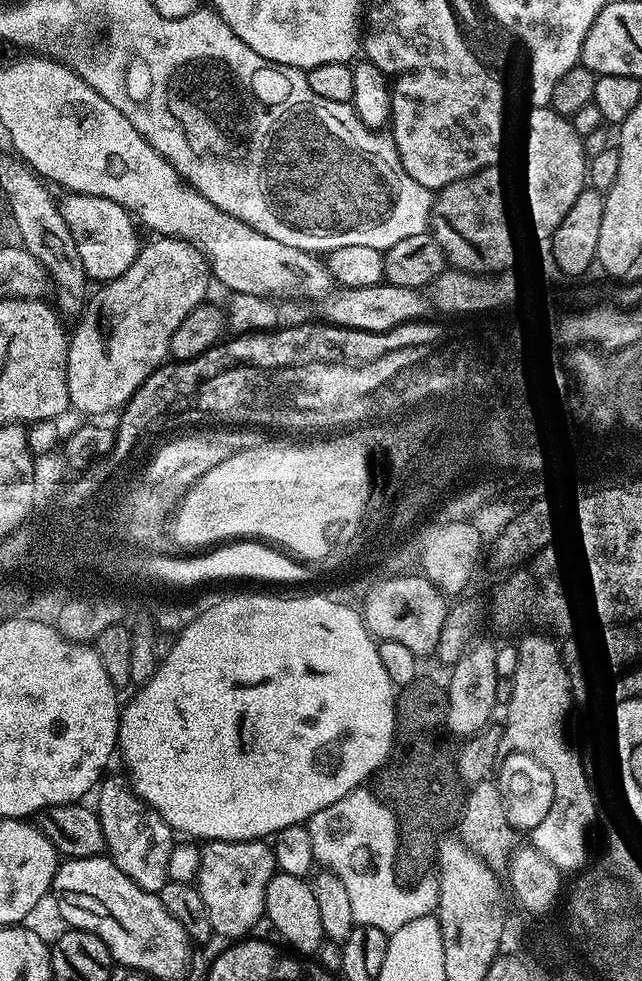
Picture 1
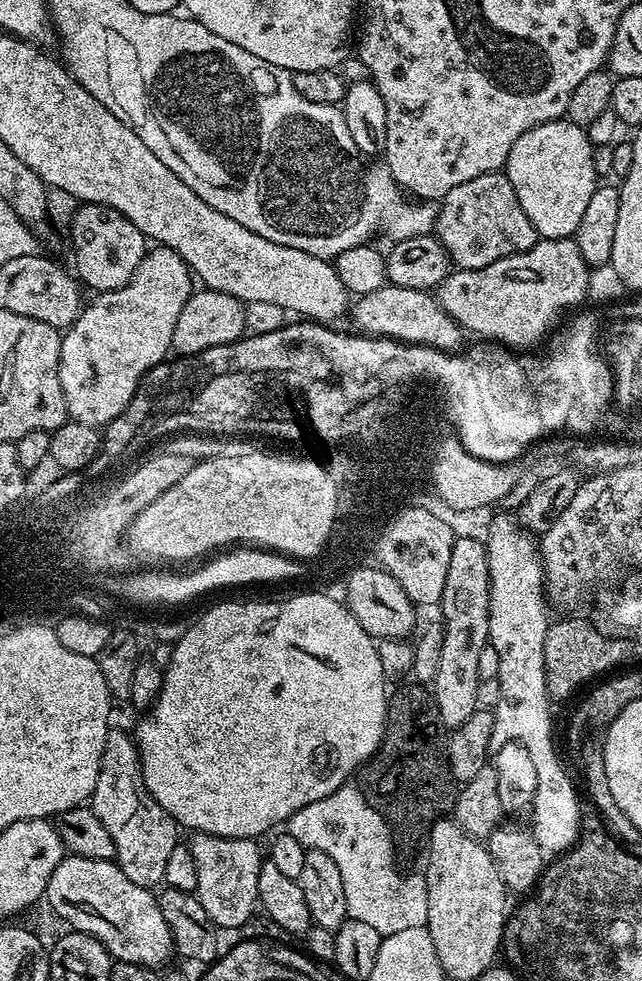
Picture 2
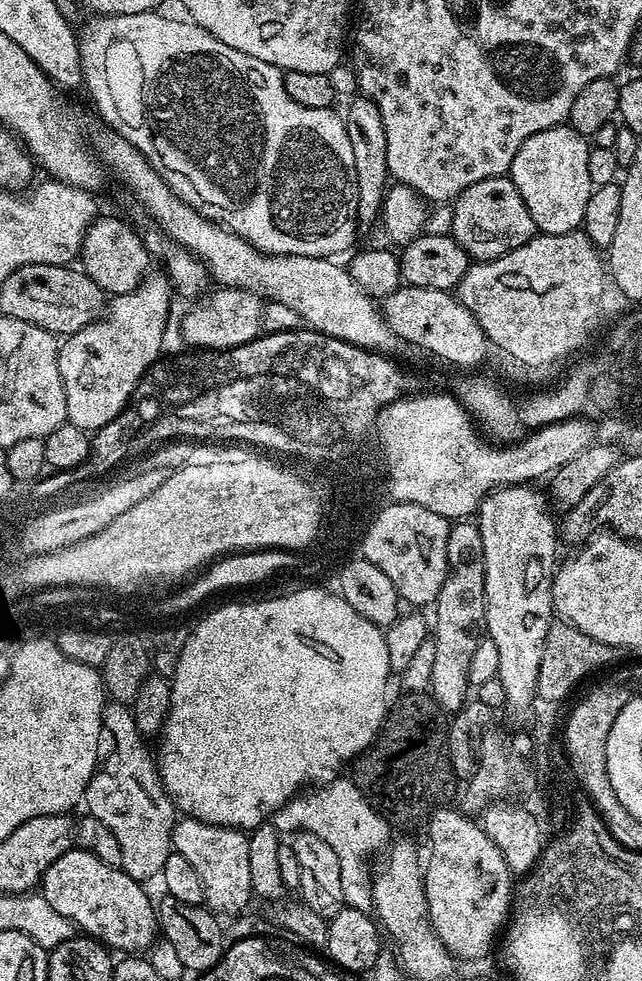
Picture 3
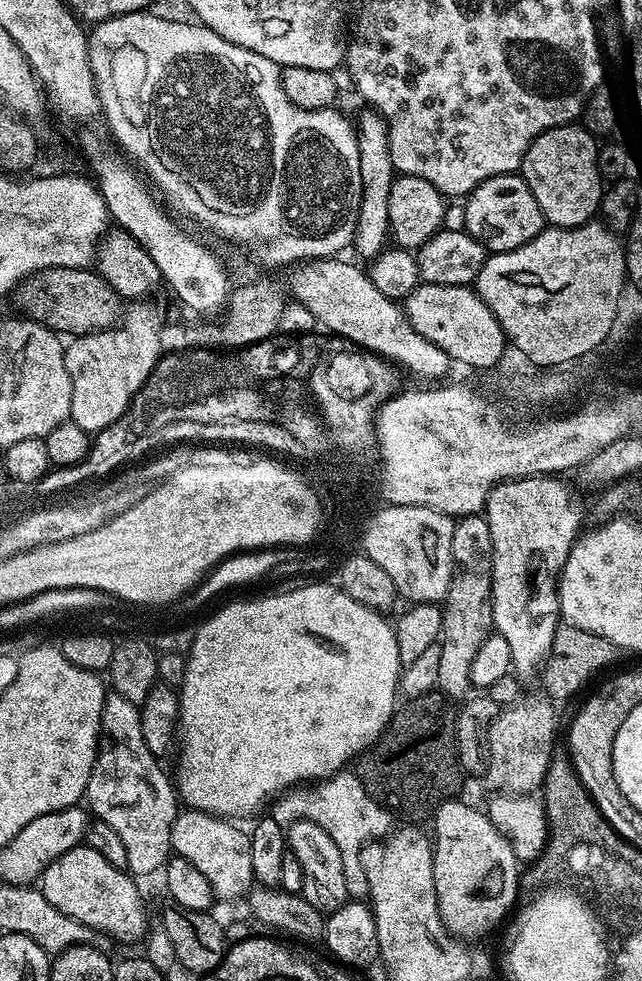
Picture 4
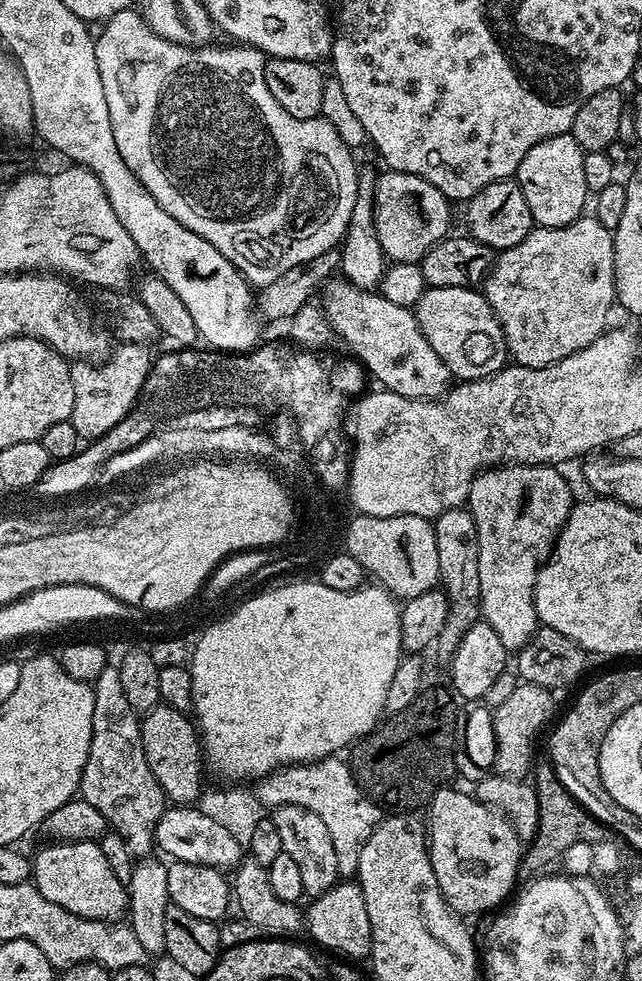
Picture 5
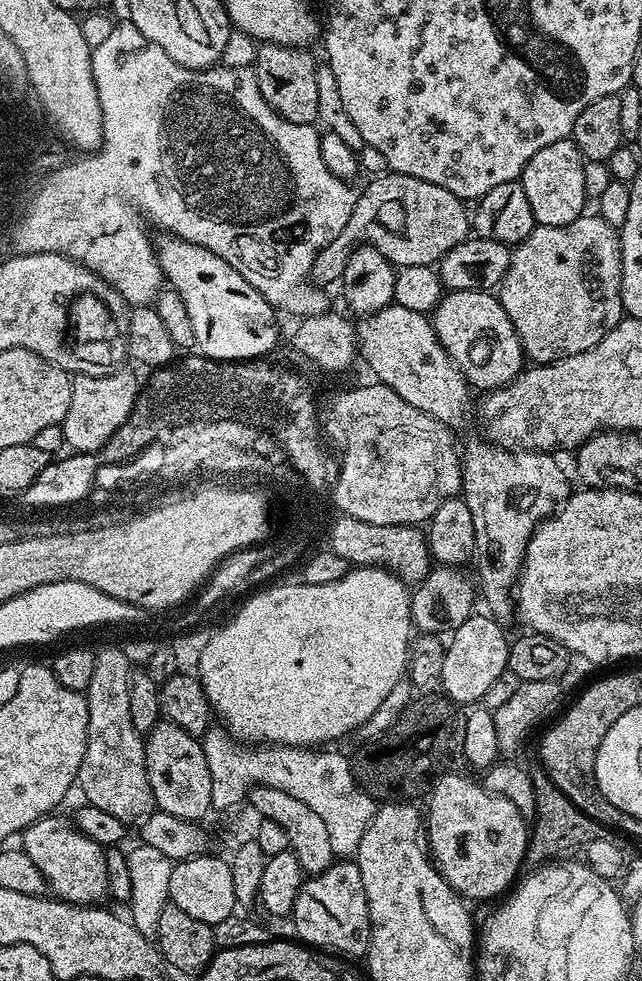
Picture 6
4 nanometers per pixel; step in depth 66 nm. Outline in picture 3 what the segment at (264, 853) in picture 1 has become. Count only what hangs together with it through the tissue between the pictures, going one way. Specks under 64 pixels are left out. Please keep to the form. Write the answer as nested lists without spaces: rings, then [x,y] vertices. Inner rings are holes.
[[[184,816],[177,819],[172,831],[172,851],[182,854],[194,866],[194,870],[202,878],[204,887],[204,904],[213,913],[232,912],[228,914],[240,914],[251,900],[254,900],[252,883],[250,882],[250,842],[249,833],[238,828],[227,828],[221,824],[207,824],[196,820],[192,816]]]

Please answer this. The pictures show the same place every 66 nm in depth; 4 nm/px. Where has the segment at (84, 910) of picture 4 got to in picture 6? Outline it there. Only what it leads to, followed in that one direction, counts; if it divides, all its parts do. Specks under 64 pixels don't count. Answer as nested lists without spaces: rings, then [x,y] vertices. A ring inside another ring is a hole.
[[[49,814],[25,828],[22,849],[44,875],[53,897],[68,904],[96,906],[108,896],[106,882],[105,849],[88,836],[83,836],[71,819],[63,820],[60,814]]]

